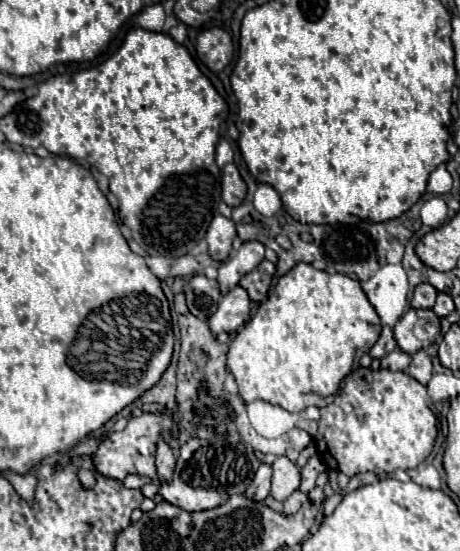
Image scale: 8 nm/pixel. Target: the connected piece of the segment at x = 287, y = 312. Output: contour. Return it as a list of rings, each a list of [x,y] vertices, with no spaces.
[[[297,263],[287,275],[283,275],[283,277],[277,281],[277,285],[275,285],[275,289],[269,293],[267,301],[261,303],[261,307],[257,309],[257,313],[253,315],[253,319],[237,333],[237,337],[233,339],[233,343],[231,343],[231,347],[229,347],[227,367],[229,367],[229,371],[235,375],[235,381],[237,381],[237,385],[239,385],[239,395],[243,397],[245,403],[251,403],[251,401],[261,399],[261,401],[279,405],[279,407],[283,407],[283,409],[287,409],[287,411],[297,411],[295,405],[297,405],[297,397],[299,397],[299,395],[305,395],[305,393],[319,393],[319,395],[327,397],[327,395],[337,393],[337,389],[339,389],[339,385],[341,385],[341,379],[345,379],[351,371],[355,371],[355,369],[359,367],[359,359],[361,359],[361,355],[363,355],[363,349],[365,349],[365,353],[367,353],[367,351],[375,345],[375,341],[379,339],[379,333],[381,333],[379,315],[375,313],[373,305],[369,303],[367,295],[363,293],[359,281],[355,281],[355,279],[351,279],[351,277],[347,277],[347,275],[329,275],[327,271],[319,271],[319,269],[311,267],[309,263]]]

